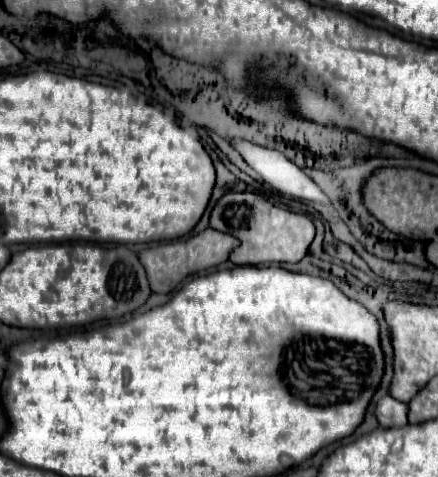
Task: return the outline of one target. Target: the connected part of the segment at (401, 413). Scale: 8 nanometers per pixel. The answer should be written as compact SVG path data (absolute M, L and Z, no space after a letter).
M384 396L382 400L378 400L376 408L374 408L374 416L378 420L380 426L384 428L396 428L396 426L404 426L406 420L406 404L392 398L392 396Z

